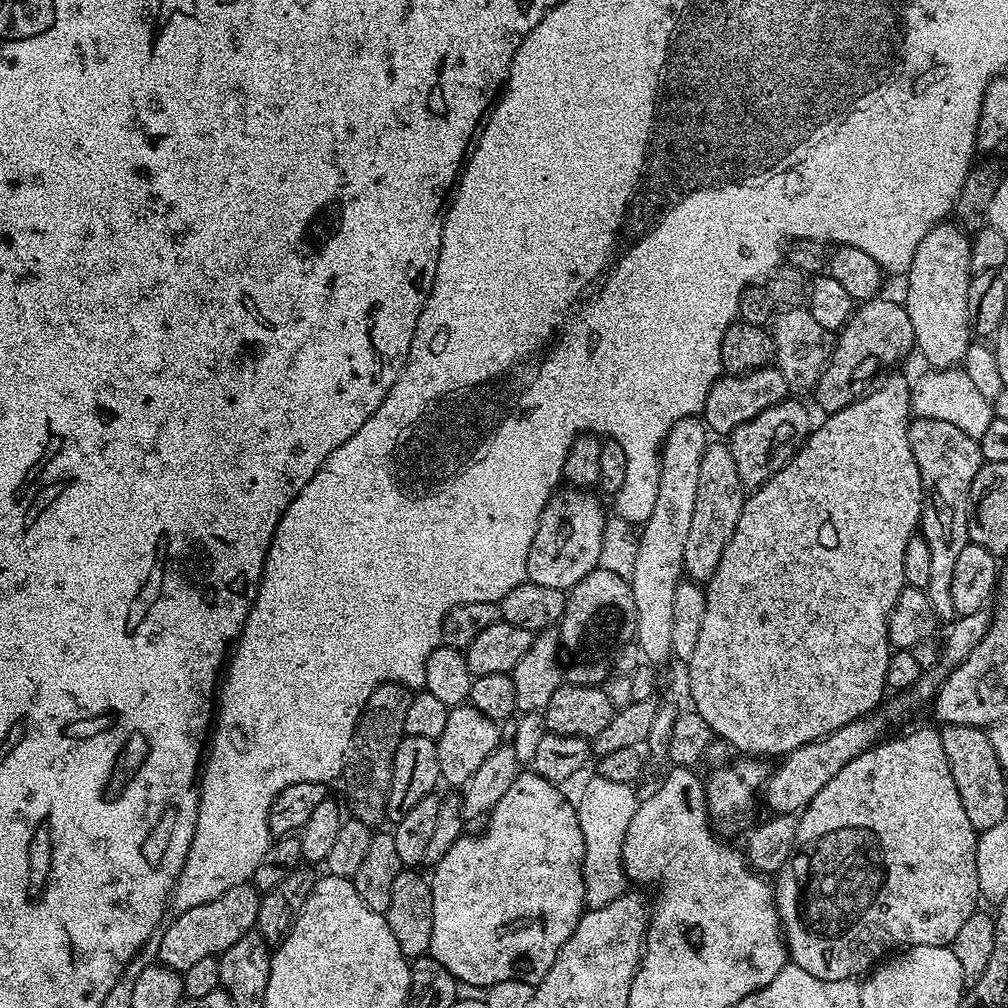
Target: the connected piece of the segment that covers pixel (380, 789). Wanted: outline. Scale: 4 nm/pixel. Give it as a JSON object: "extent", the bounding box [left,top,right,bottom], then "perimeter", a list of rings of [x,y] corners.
{"extent":[342,684,412,826],"perimeter":[[[379,684],[370,694],[366,706],[360,712],[352,739],[342,781],[348,795],[348,808],[355,819],[369,826],[385,823],[388,810],[388,795],[394,774],[394,754],[404,741],[406,726],[406,706],[410,706],[412,696],[403,684]]]}

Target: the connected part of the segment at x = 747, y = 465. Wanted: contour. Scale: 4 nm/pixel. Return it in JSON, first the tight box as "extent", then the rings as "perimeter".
{"extent":[726,398,814,490],"perimeter":[[[786,398],[750,418],[748,422],[742,422],[727,437],[726,443],[730,454],[734,454],[734,466],[738,470],[738,478],[746,490],[760,488],[782,466],[786,466],[789,460],[804,445],[814,420],[808,417],[808,412],[803,408],[801,401],[796,398]]]}

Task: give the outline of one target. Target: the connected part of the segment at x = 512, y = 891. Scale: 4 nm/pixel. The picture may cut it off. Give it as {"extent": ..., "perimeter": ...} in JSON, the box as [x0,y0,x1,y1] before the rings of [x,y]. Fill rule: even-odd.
{"extent":[430,771,586,990],"perimeter":[[[521,771],[510,786],[510,790],[506,790],[506,794],[502,794],[498,806],[494,806],[487,817],[486,823],[488,823],[489,832],[485,834],[484,840],[489,845],[475,844],[468,834],[461,835],[460,839],[454,842],[454,846],[450,846],[450,850],[446,850],[444,857],[434,865],[433,872],[436,873],[430,876],[432,901],[434,902],[434,930],[430,938],[430,955],[439,964],[446,966],[446,970],[450,970],[450,974],[455,976],[461,985],[469,984],[472,988],[487,990],[490,986],[507,980],[525,980],[527,984],[533,986],[539,984],[542,978],[546,978],[550,966],[554,966],[554,958],[558,958],[558,950],[562,950],[562,946],[570,938],[570,934],[574,934],[581,916],[584,915],[586,911],[584,903],[584,835],[576,817],[576,804],[568,801],[560,792],[563,791],[557,785],[536,775],[535,772]],[[491,852],[492,872],[488,872],[484,863],[487,862]]]}

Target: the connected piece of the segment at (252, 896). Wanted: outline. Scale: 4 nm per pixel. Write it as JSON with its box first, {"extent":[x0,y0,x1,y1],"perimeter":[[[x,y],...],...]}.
{"extent":[159,883,261,974],"perimeter":[[[251,883],[239,884],[210,902],[202,902],[202,906],[194,906],[179,913],[175,917],[176,921],[159,933],[159,963],[183,974],[202,958],[219,957],[221,952],[234,946],[234,942],[238,942],[246,933],[256,928],[260,898],[261,893]]]}

